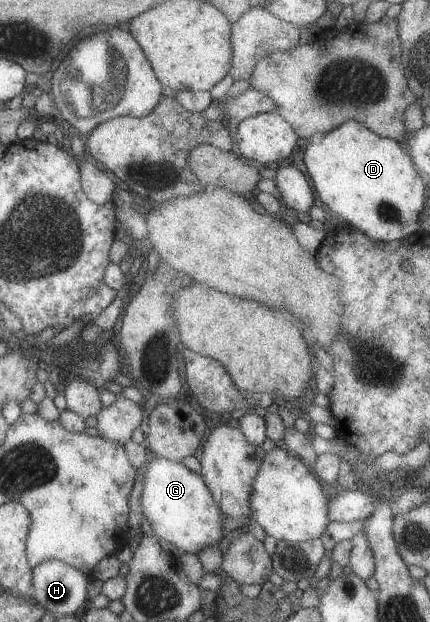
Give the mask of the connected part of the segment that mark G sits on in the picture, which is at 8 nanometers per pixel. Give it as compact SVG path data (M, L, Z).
M152 456L144 471L141 512L151 525L156 539L175 545L179 552L196 554L200 549L218 544L223 537L222 515L202 474L184 467L180 462Z

